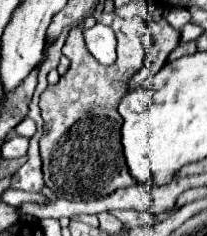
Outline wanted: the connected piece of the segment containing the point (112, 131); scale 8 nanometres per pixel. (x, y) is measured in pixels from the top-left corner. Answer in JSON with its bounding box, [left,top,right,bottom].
[39,25,143,199]

